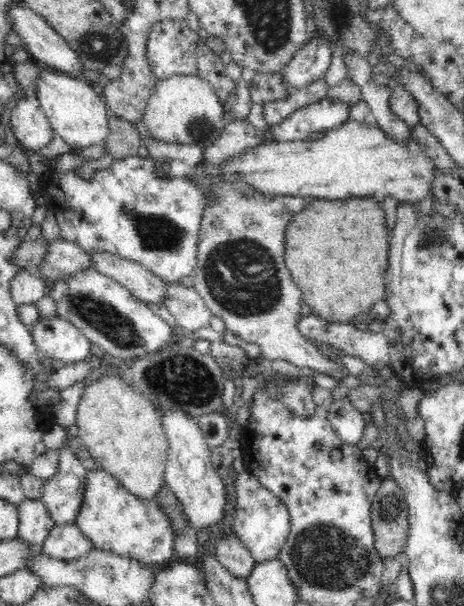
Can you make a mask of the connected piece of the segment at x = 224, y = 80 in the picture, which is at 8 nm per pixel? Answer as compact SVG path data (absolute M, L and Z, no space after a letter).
M186 17L155 22L151 28L151 34L149 34L146 49L149 69L155 75L155 79L159 81L176 75L192 75L206 80L223 103L226 123L235 120L235 113L233 113L237 97L235 82L227 75L227 70L222 64L220 56L207 45L206 40L198 36L198 32L190 30Z

